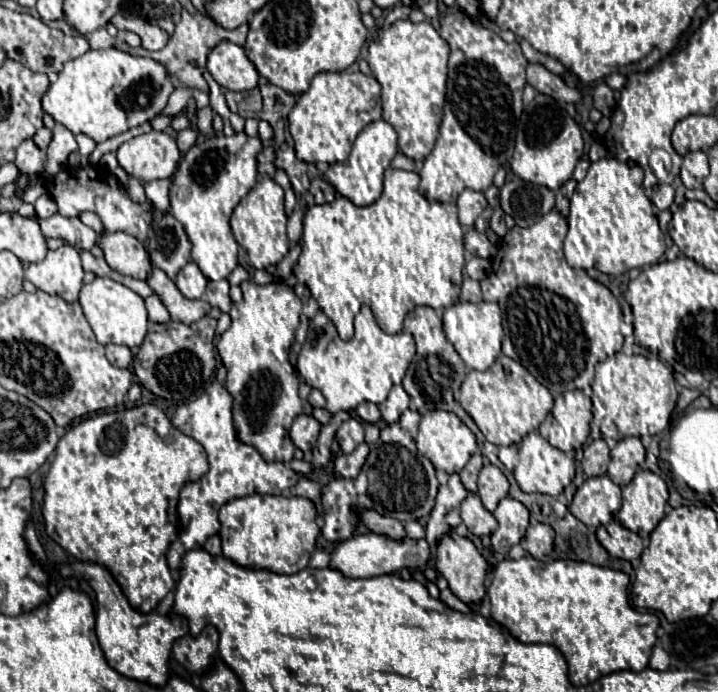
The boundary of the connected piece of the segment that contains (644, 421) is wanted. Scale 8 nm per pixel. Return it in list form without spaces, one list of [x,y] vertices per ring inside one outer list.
[[[623,352],[597,364],[591,388],[595,404],[593,422],[599,426],[605,438],[615,442],[629,436],[639,438],[645,432],[649,436],[661,434],[669,426],[669,418],[679,395],[671,367],[659,359],[625,356]]]

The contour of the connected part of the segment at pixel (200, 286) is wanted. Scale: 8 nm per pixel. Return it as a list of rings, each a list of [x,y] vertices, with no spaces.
[[[189,262],[175,278],[177,288],[181,290],[181,294],[185,298],[201,298],[207,286],[207,278],[201,274],[201,270],[197,268],[197,264]]]

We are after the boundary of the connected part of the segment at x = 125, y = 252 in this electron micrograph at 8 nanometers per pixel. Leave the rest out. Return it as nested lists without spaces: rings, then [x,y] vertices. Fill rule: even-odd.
[[[103,230],[97,246],[103,250],[107,264],[119,274],[145,280],[147,272],[153,268],[143,244],[125,232]]]

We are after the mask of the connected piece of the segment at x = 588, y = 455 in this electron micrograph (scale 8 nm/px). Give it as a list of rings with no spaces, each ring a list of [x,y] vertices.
[[[593,440],[585,448],[585,458],[581,462],[587,476],[605,476],[610,461],[610,448],[605,440]]]

